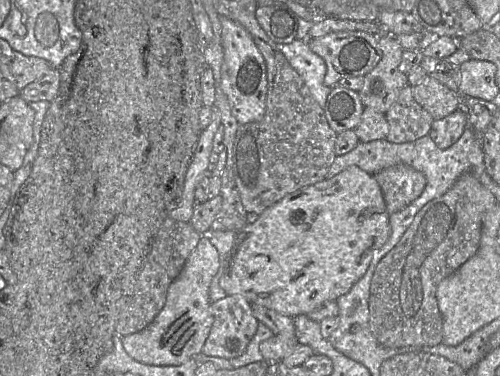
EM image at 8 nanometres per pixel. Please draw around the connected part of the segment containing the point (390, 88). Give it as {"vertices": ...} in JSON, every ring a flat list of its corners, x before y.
{"vertices":[[389,33,378,35,382,58,377,66,366,74,358,92,364,107,386,113,397,100,401,90,408,85,407,75,399,70,403,49,396,36]]}

